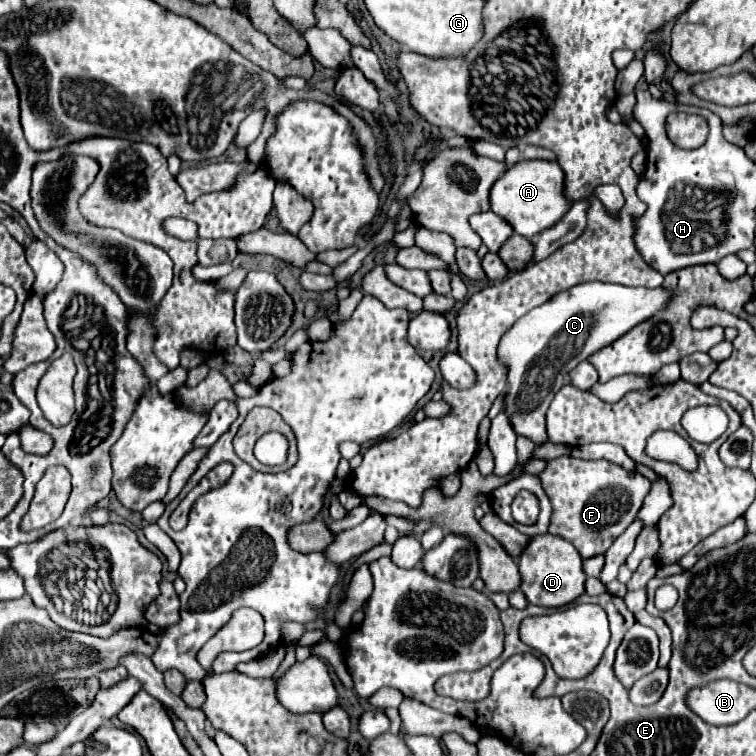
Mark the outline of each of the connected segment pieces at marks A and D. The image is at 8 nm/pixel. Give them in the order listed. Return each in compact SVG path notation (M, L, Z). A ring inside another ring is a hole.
M521 160L507 168L507 172L493 184L489 202L491 210L513 224L513 230L525 238L553 226L571 208L563 196L563 172L557 162L549 160Z
M539 534L533 536L527 546L523 548L517 560L521 572L521 586L519 590L525 594L529 604L545 606L545 608L559 608L573 602L579 594L585 592L585 574L581 570L581 556L569 544L569 540L553 534Z

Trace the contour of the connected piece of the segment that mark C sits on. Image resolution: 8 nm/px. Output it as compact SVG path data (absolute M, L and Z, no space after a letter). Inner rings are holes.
M583 282L569 290L563 290L555 294L545 304L537 306L523 318L519 318L511 330L505 332L505 336L499 342L497 358L507 368L507 390L503 396L503 412L509 416L509 422L517 436L529 438L533 444L541 446L547 438L547 426L545 426L545 414L559 392L559 388L569 380L569 372L581 362L587 360L589 354L605 348L607 344L615 342L619 336L629 332L633 326L641 324L669 302L669 292L663 288L625 288L621 284L605 284L605 282Z

